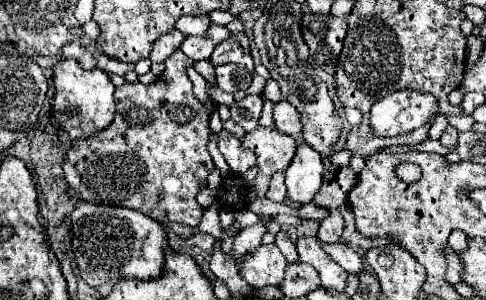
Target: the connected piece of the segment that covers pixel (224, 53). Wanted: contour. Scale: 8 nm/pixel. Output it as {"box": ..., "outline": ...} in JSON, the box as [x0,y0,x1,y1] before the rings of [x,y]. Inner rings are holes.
{"box":[211,34,255,72],"outline":[[[237,34],[237,36],[229,36],[225,42],[221,42],[219,46],[215,46],[213,54],[211,54],[211,64],[219,66],[219,64],[237,64],[237,66],[245,66],[249,72],[255,70],[253,64],[253,56],[249,52],[249,38],[245,34]]]}

